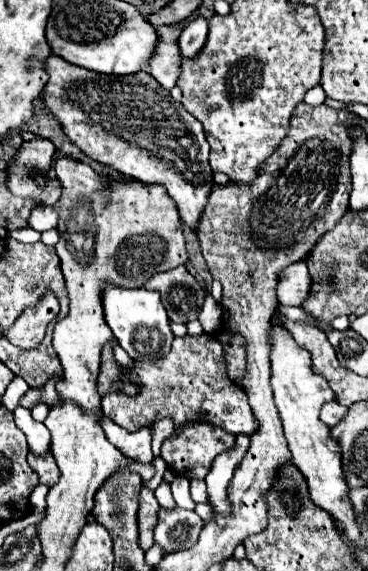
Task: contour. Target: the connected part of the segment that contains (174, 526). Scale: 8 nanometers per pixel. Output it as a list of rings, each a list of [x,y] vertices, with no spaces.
[[[181,507],[161,509],[159,523],[155,527],[155,543],[159,543],[167,553],[189,549],[197,543],[203,529],[203,519],[195,511]]]

